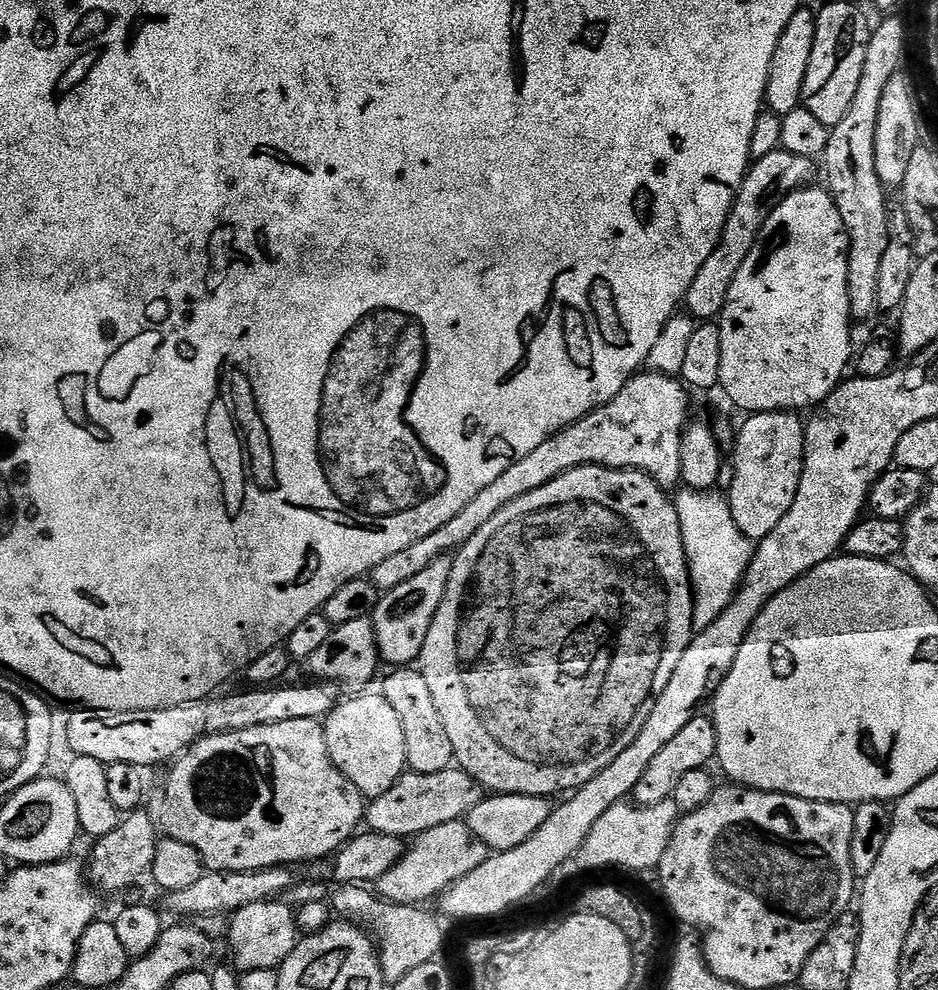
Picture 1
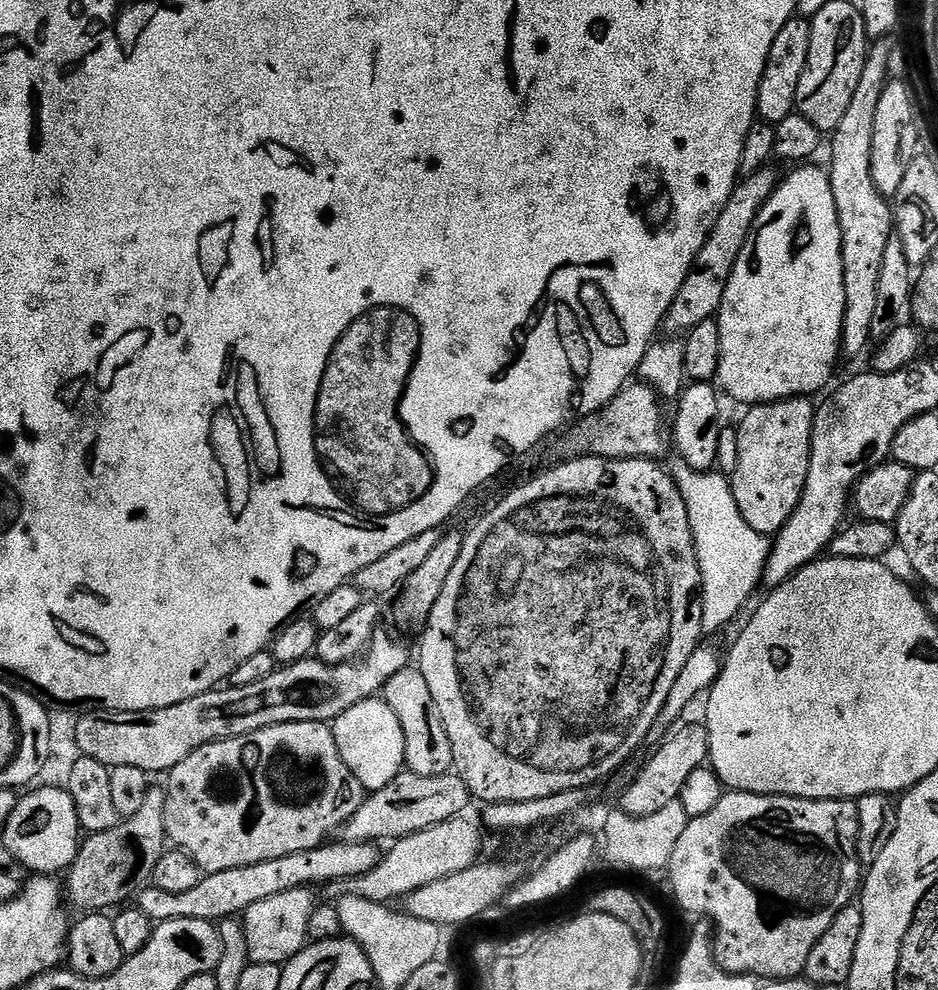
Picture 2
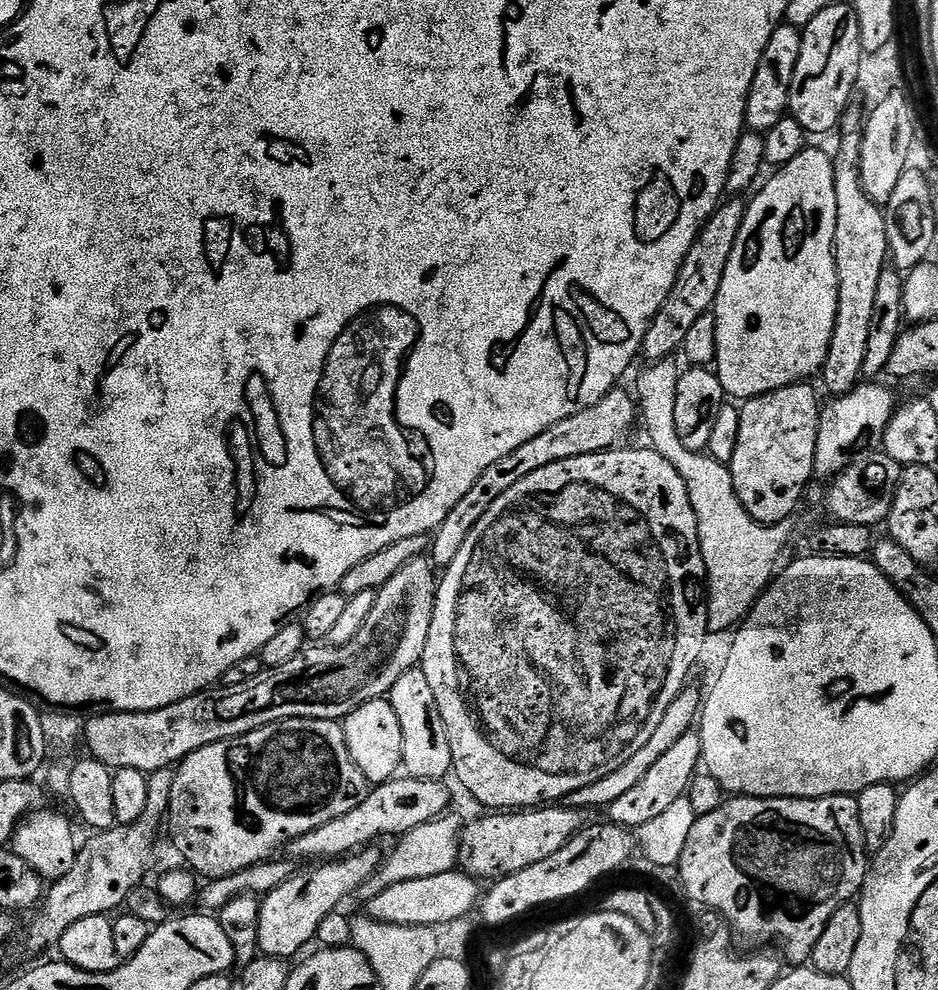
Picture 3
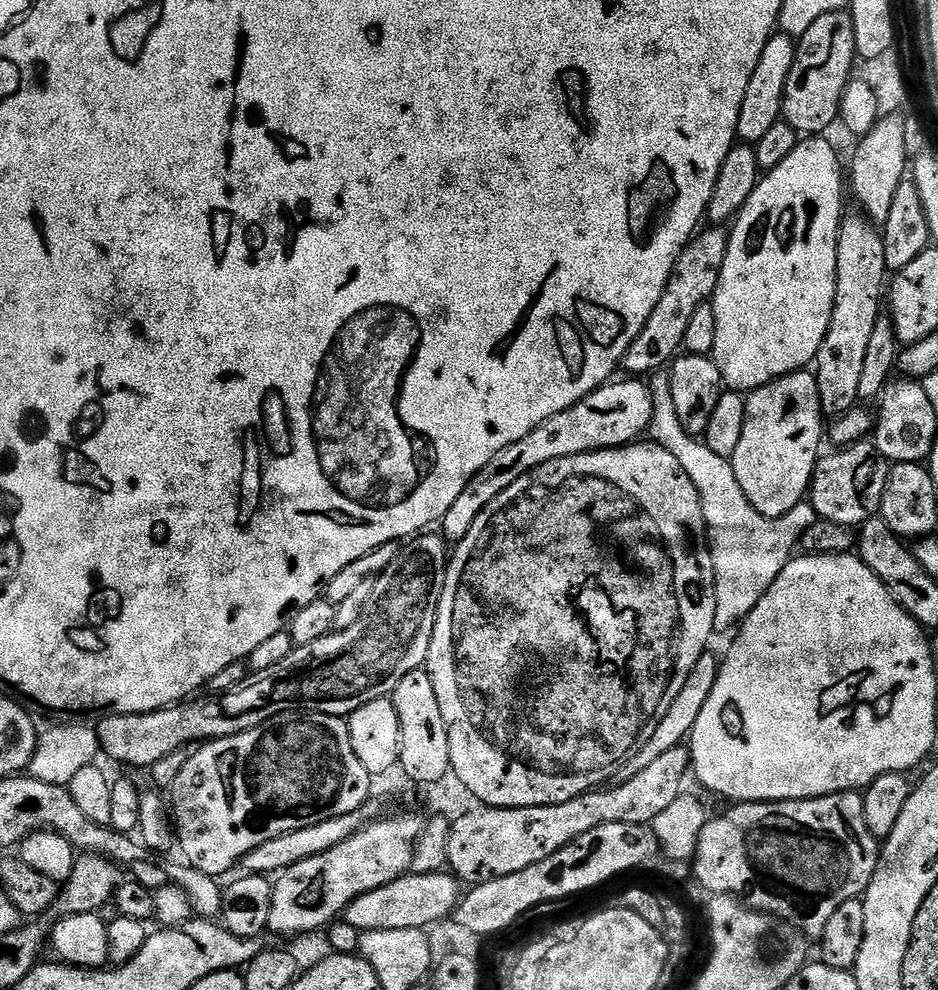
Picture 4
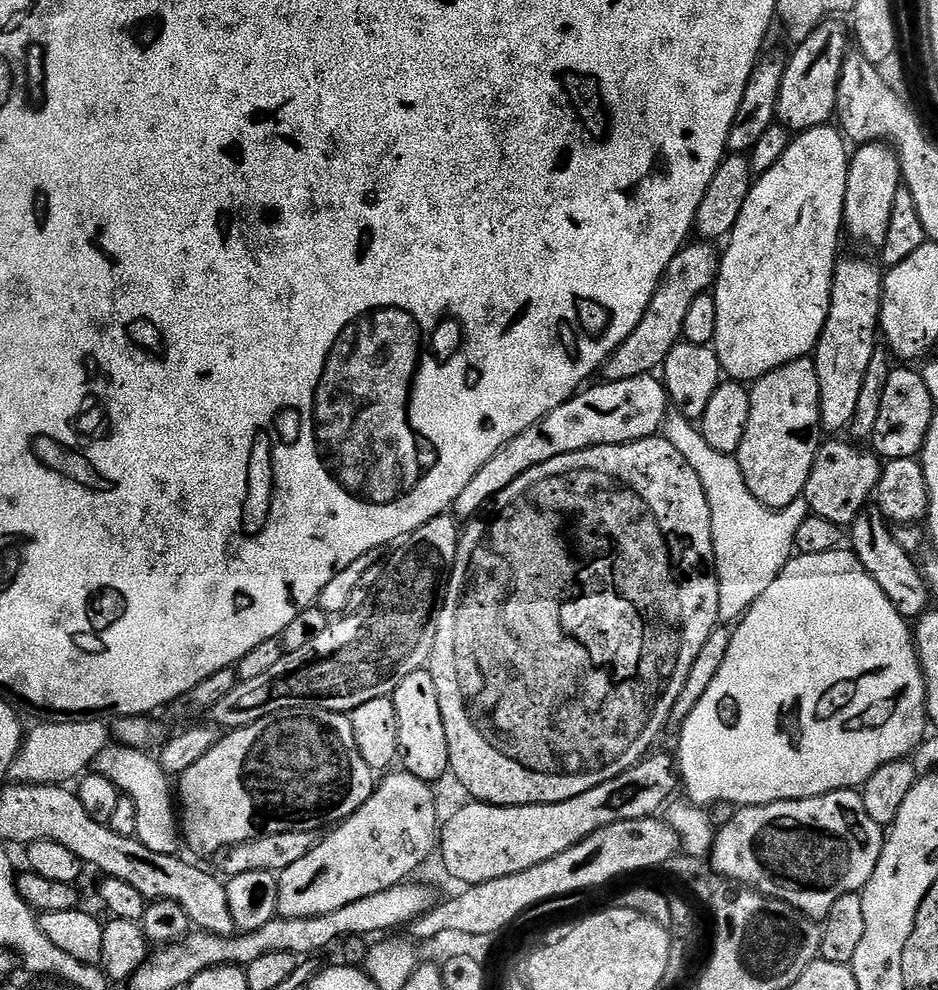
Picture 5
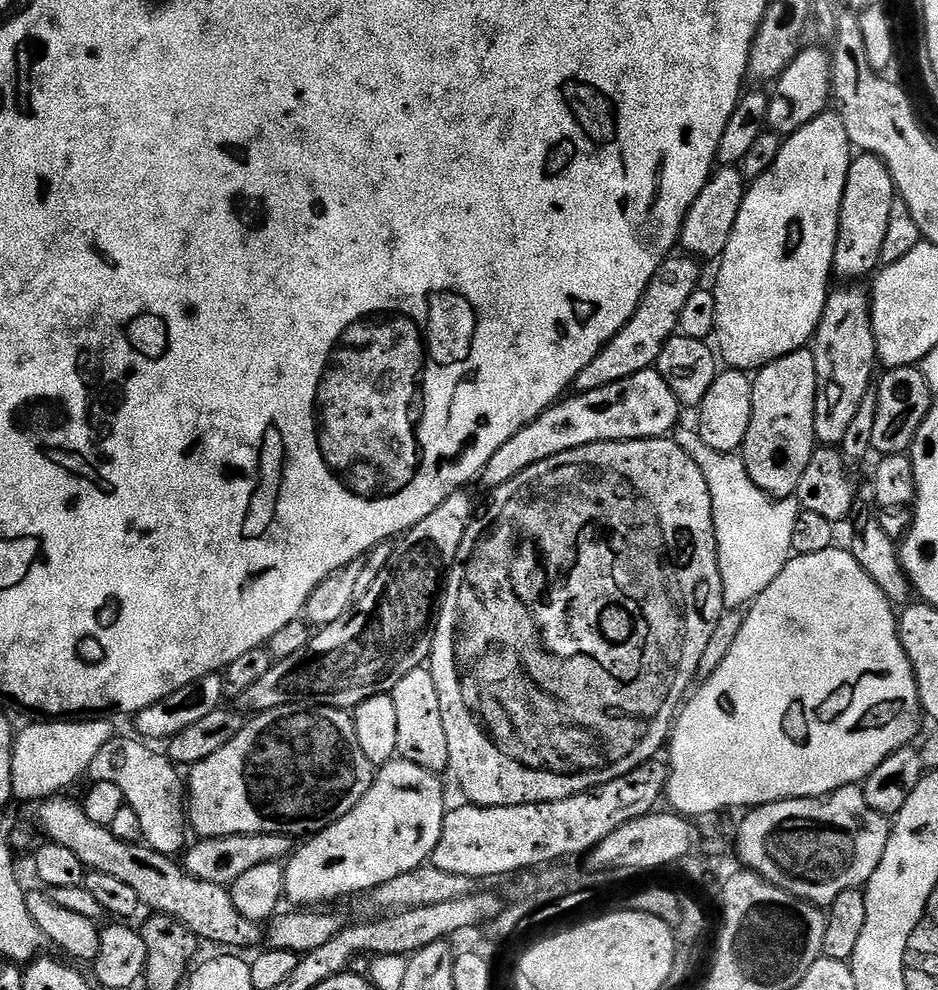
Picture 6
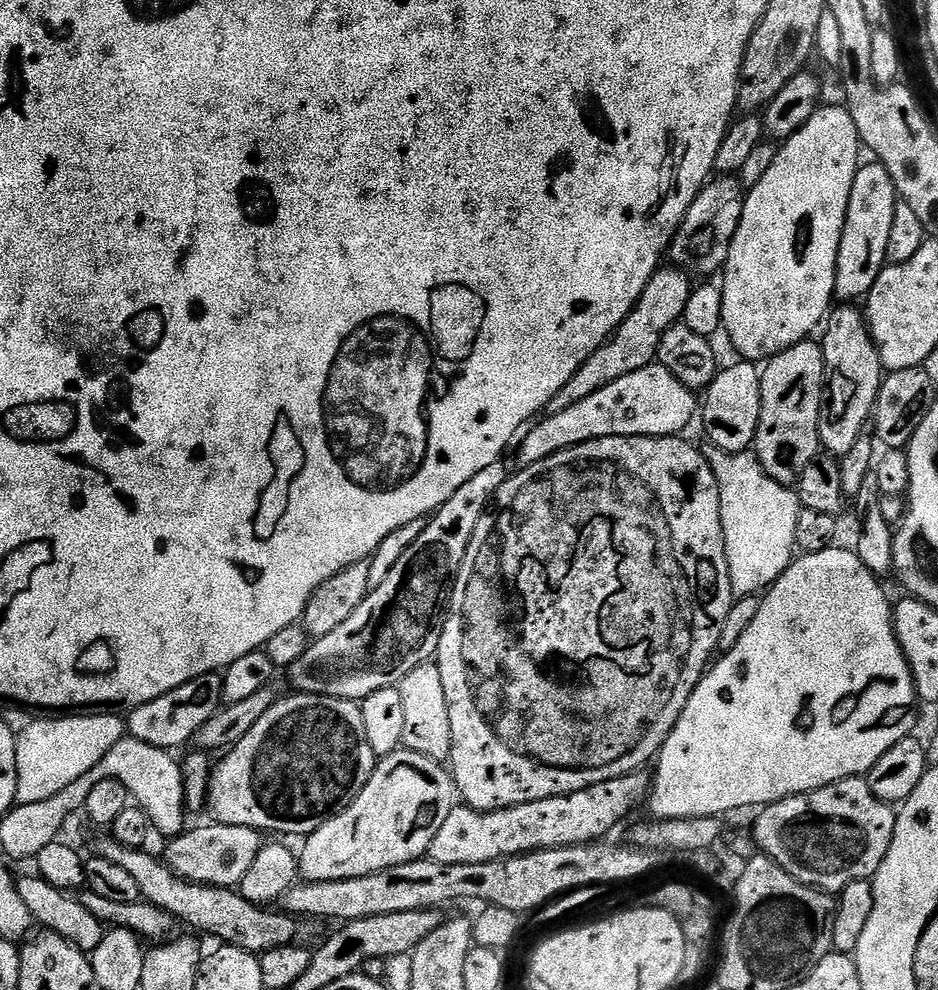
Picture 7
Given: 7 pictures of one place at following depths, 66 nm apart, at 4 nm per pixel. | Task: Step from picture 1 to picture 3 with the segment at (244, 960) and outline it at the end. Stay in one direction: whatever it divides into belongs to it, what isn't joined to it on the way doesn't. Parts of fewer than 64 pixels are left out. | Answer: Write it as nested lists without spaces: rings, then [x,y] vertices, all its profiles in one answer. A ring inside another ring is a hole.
[[[369,846],[339,860],[330,860],[308,866],[305,872],[293,871],[290,879],[282,882],[278,890],[269,892],[260,902],[258,918],[258,949],[265,956],[281,958],[299,957],[308,943],[316,940],[318,926],[326,914],[337,911],[348,895],[355,893],[382,863],[379,847]]]

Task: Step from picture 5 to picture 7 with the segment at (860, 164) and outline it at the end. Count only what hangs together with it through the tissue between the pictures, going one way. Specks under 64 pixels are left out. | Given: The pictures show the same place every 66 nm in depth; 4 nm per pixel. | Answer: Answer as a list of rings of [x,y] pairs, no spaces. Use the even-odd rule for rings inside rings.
[[[878,162],[871,163],[865,163],[856,169],[856,177],[852,179],[850,198],[845,208],[844,225],[840,230],[835,276],[831,280],[831,291],[840,302],[856,302],[859,296],[860,299],[867,297],[886,267],[886,246],[892,223],[898,218],[898,197],[890,174],[886,174],[886,170]]]

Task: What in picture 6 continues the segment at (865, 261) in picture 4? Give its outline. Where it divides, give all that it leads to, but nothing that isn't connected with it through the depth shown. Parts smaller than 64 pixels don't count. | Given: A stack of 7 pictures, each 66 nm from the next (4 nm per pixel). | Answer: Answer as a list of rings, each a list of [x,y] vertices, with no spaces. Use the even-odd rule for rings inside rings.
[[[840,286],[837,290],[829,291],[828,301],[824,307],[824,313],[820,319],[820,325],[816,327],[816,335],[814,337],[814,347],[811,349],[816,359],[816,409],[814,410],[814,430],[816,431],[817,441],[824,446],[840,446],[843,438],[846,435],[846,430],[850,427],[850,422],[853,421],[854,416],[858,412],[858,408],[862,405],[862,400],[866,396],[869,389],[873,387],[874,376],[872,380],[872,371],[878,368],[878,357],[876,355],[876,339],[872,333],[872,301],[869,293],[860,289],[860,286]]]

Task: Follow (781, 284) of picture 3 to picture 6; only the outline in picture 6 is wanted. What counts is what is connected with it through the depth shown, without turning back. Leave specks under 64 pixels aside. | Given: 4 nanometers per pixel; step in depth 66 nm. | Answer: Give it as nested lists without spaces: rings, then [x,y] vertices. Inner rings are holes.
[[[826,110],[814,122],[802,126],[794,135],[787,137],[781,143],[780,153],[770,166],[770,170],[763,172],[758,179],[751,181],[750,187],[745,191],[744,201],[738,210],[738,222],[734,222],[734,230],[730,234],[730,242],[726,246],[724,255],[719,257],[720,273],[716,276],[716,331],[714,340],[720,343],[718,356],[724,360],[729,369],[736,369],[747,374],[755,373],[757,370],[765,368],[770,362],[782,358],[791,352],[798,352],[807,349],[813,343],[816,335],[816,327],[820,325],[820,319],[824,313],[824,307],[828,301],[830,285],[828,285],[828,275],[831,277],[834,272],[832,259],[836,253],[836,235],[840,229],[840,207],[844,197],[844,187],[848,171],[854,159],[854,149],[850,138],[846,134],[846,126],[842,126],[842,118],[837,116],[835,111]]]

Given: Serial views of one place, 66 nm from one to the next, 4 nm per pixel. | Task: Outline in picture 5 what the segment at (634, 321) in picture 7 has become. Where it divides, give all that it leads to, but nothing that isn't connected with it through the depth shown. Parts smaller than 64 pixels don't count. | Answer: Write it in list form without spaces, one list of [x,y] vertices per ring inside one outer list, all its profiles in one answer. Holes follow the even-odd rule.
[[[689,242],[681,248],[674,262],[666,266],[666,274],[660,279],[654,298],[650,298],[650,306],[646,306],[642,322],[634,326],[634,334],[630,334],[630,338],[626,338],[626,342],[622,342],[622,346],[618,346],[618,350],[614,350],[614,354],[604,364],[602,376],[605,381],[646,376],[663,369],[670,350],[681,343],[686,313],[694,298],[705,295],[716,283],[716,275],[720,273],[721,253],[712,248],[715,247],[708,242]]]

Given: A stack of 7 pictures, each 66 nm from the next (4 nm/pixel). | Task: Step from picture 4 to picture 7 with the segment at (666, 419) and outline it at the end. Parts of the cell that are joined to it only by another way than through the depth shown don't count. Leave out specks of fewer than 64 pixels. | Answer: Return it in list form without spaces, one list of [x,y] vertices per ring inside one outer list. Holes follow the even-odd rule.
[[[747,451],[728,454],[716,468],[715,491],[720,494],[720,534],[722,537],[722,560],[728,563],[726,580],[732,583],[731,591],[737,597],[756,596],[761,590],[776,583],[776,579],[788,569],[794,559],[794,530],[802,508],[791,487],[779,484],[760,469],[755,455]]]

